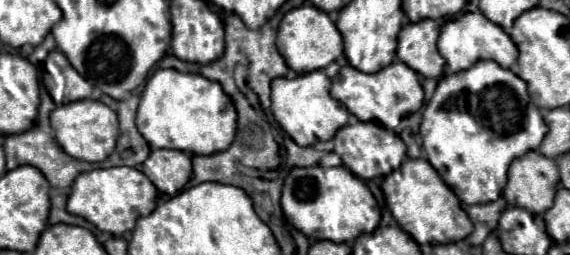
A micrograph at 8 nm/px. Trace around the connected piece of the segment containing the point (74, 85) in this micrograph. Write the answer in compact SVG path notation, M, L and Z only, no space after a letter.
M54 49L50 53L50 57L56 61L56 65L62 69L64 77L66 77L66 101L80 101L80 99L88 99L92 95L92 83L84 81L84 77L80 77L80 73L76 73L76 69L72 69L70 61L64 57L62 51Z

